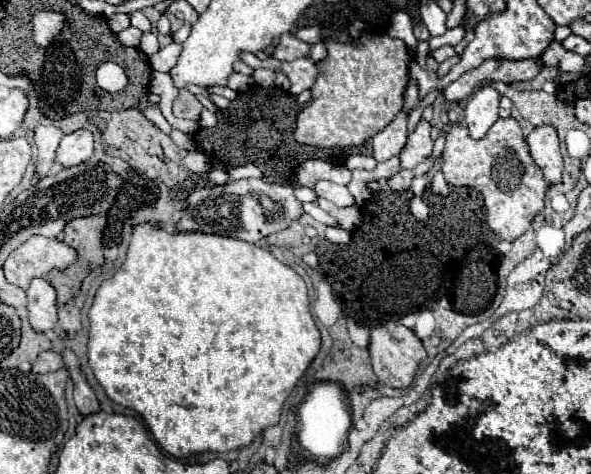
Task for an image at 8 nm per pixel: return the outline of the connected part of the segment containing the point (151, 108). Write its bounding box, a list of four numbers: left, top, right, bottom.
[144,105,172,133]

